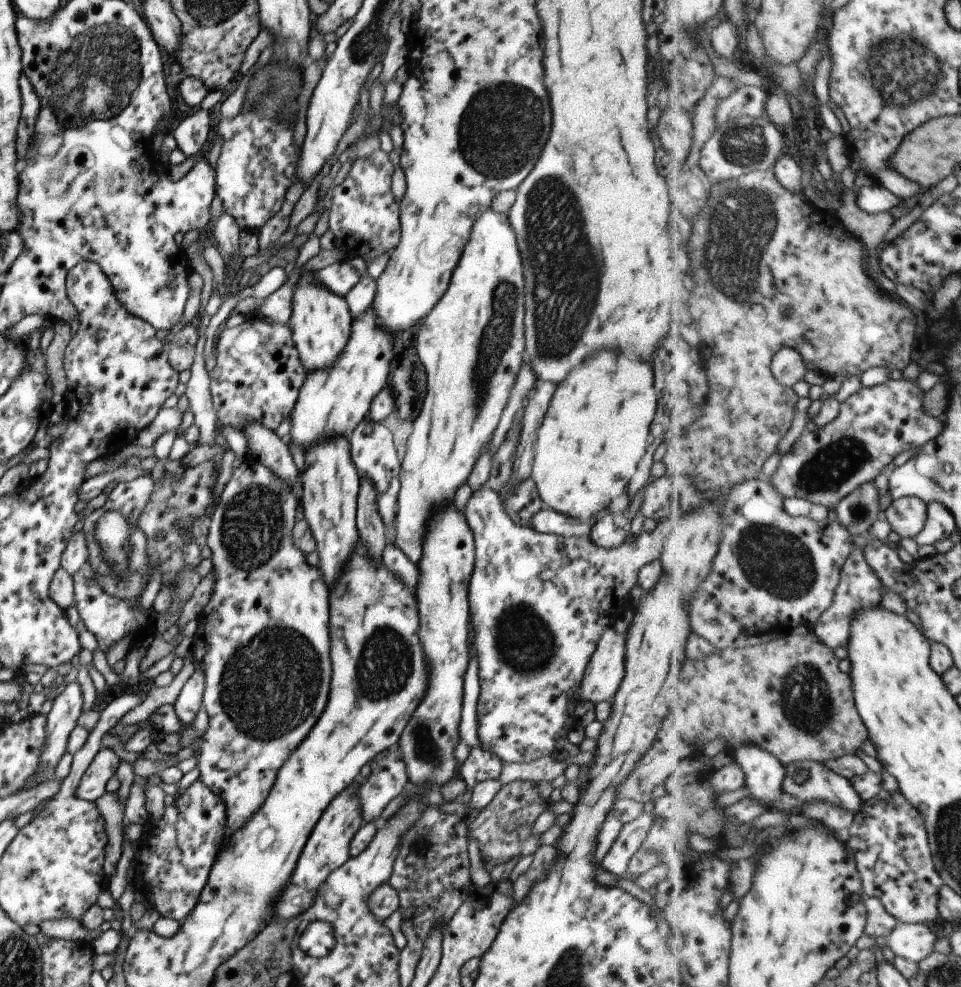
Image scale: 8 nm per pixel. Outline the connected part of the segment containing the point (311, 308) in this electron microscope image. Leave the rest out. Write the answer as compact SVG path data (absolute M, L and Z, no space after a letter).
M310 272L301 273L291 296L291 316L288 324L295 351L305 371L315 372L321 368L329 368L343 354L351 316L343 298L319 286Z

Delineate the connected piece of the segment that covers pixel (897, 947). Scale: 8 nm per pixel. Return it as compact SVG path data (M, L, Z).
M899 921L891 933L888 944L895 955L919 964L935 952L937 941L935 932L924 923Z

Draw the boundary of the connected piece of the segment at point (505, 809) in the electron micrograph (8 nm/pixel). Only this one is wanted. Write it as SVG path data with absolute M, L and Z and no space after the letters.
M513 780L509 784L500 786L491 801L482 810L466 829L466 837L477 841L483 863L488 870L505 864L511 858L531 856L541 846L539 835L531 834L536 818L548 808L548 800L538 793L537 783L529 780Z

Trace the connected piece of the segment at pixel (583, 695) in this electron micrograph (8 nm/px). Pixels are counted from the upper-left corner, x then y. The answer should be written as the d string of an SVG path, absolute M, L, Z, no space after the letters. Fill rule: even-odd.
M611 626L603 630L583 672L577 701L595 704L611 700L623 678L624 638L624 634L616 634Z

